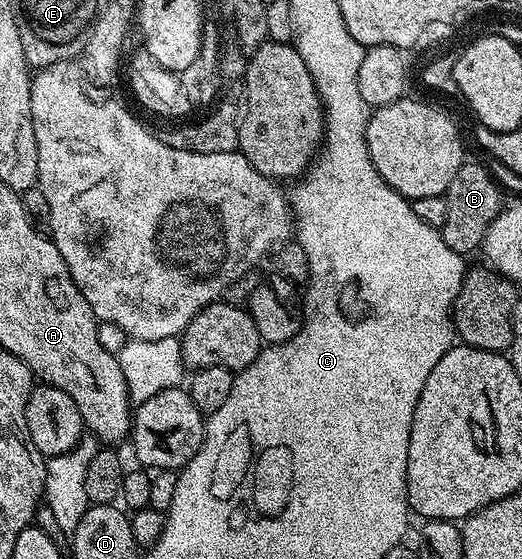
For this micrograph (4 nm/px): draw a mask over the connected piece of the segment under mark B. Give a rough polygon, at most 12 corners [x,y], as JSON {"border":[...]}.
{"border":[[466,161],[446,198],[441,237],[468,257],[502,214],[499,185]]}

